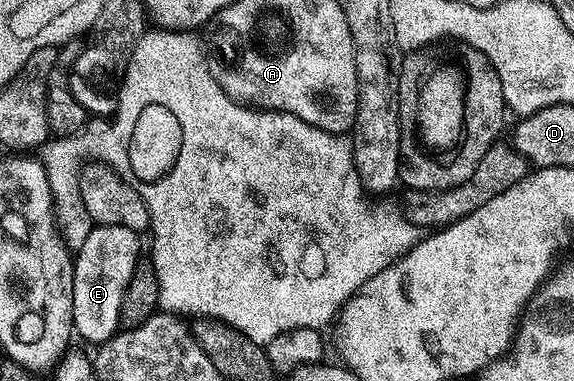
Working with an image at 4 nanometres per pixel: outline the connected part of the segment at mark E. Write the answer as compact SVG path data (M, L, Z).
M92 225L85 236L85 244L77 247L73 261L73 312L71 324L76 335L87 342L108 342L120 329L119 313L125 288L141 261L140 235L120 226Z

